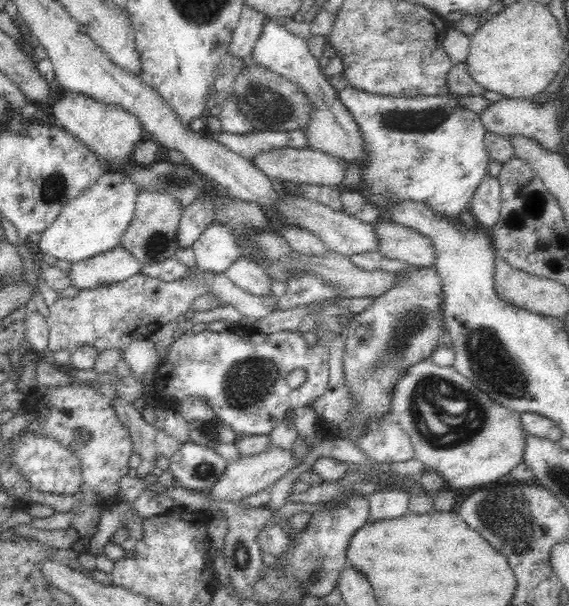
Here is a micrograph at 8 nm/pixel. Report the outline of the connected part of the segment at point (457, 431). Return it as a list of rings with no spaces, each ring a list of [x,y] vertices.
[[[430,358],[410,366],[407,374],[397,382],[393,388],[392,411],[413,443],[414,458],[421,460],[425,469],[437,471],[458,492],[464,488],[487,486],[523,462],[527,433],[521,423],[521,413],[493,401],[453,367],[439,366]]]

